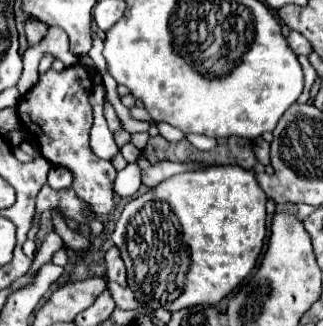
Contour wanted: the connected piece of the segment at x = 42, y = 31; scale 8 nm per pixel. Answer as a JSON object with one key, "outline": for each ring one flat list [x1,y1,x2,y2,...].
{"outline":[[29,16,29,18,27,18,27,22,25,22,25,36,27,36,29,46,37,44,37,42,47,34,47,28,49,28,47,24,43,24,41,20,37,20,37,18]]}

